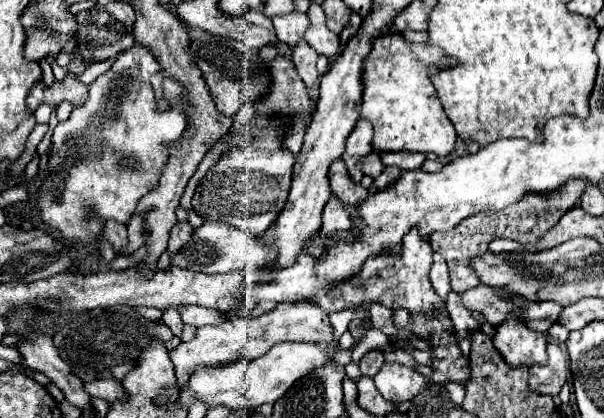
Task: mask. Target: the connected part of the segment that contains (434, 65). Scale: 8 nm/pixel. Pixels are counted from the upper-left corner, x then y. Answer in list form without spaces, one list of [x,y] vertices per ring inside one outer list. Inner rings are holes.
[[[388,31],[374,41],[372,51],[364,61],[364,97],[360,117],[374,125],[372,145],[376,151],[418,151],[436,153],[438,157],[448,157],[454,151],[458,135],[450,119],[444,115],[430,81],[430,77],[440,69],[452,65],[452,57],[448,57],[440,47],[408,43],[396,31]]]

